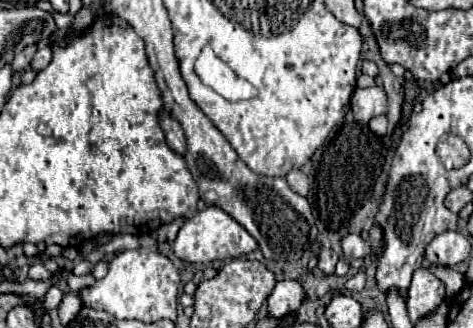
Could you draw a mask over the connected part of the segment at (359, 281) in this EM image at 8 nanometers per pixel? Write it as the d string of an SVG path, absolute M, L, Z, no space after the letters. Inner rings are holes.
M359 271L345 283L345 288L352 292L359 292L365 287L365 284L366 275L364 271Z

